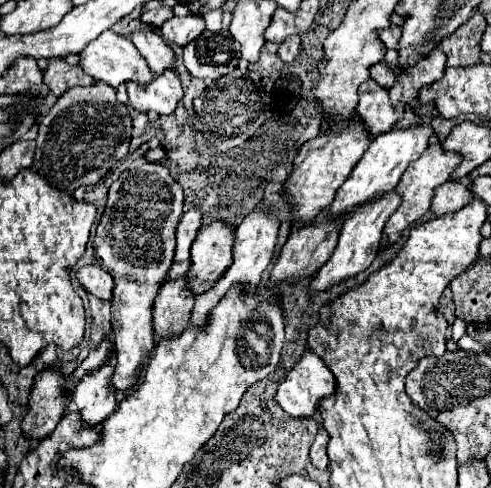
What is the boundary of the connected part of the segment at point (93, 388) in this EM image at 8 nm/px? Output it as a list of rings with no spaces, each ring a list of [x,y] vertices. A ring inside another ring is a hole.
[[[106,362],[98,372],[82,378],[72,394],[72,402],[88,426],[98,426],[116,410],[116,390],[112,388],[112,362]]]

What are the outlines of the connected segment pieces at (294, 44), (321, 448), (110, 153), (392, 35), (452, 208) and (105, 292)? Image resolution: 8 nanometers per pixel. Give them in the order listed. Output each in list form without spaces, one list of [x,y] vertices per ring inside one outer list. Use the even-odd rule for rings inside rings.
[[[288,36],[278,48],[278,58],[284,62],[294,62],[298,52],[300,52],[300,36]]]
[[[324,428],[318,430],[316,434],[316,440],[310,448],[310,458],[312,458],[312,464],[318,468],[318,470],[326,470],[328,468],[328,456],[326,456],[326,446],[328,446],[328,432]]]
[[[92,84],[64,92],[40,120],[32,168],[52,188],[72,194],[80,186],[100,184],[112,166],[128,156],[132,120],[128,108],[116,102],[116,90],[108,84]]]
[[[392,24],[392,26],[386,28],[386,30],[378,30],[378,38],[382,40],[382,44],[384,44],[386,48],[396,48],[398,36],[400,36],[400,26],[396,26],[396,24]]]
[[[462,182],[460,184],[442,184],[434,190],[434,198],[432,198],[432,206],[430,206],[430,212],[434,216],[444,216],[448,212],[456,212],[460,208],[464,208],[466,204],[470,204],[472,200],[472,192],[468,190],[468,186],[464,186]]]
[[[96,264],[84,266],[84,268],[80,268],[80,270],[76,272],[76,278],[78,278],[80,286],[82,286],[88,294],[92,294],[92,296],[96,296],[96,298],[100,298],[100,300],[112,300],[114,278],[112,278],[106,270],[98,268]]]

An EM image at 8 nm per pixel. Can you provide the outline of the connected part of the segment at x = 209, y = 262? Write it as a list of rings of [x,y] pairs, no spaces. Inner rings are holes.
[[[210,224],[202,228],[190,248],[190,270],[186,284],[194,294],[214,286],[230,266],[234,232],[226,224]]]

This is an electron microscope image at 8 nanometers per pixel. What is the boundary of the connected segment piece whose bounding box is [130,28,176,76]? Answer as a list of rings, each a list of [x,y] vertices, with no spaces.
[[[140,30],[136,34],[130,36],[130,40],[134,42],[134,46],[138,48],[138,52],[146,58],[148,66],[152,68],[152,72],[158,76],[166,70],[174,70],[174,52],[168,46],[168,42],[164,42],[162,36],[158,36],[154,30]]]

